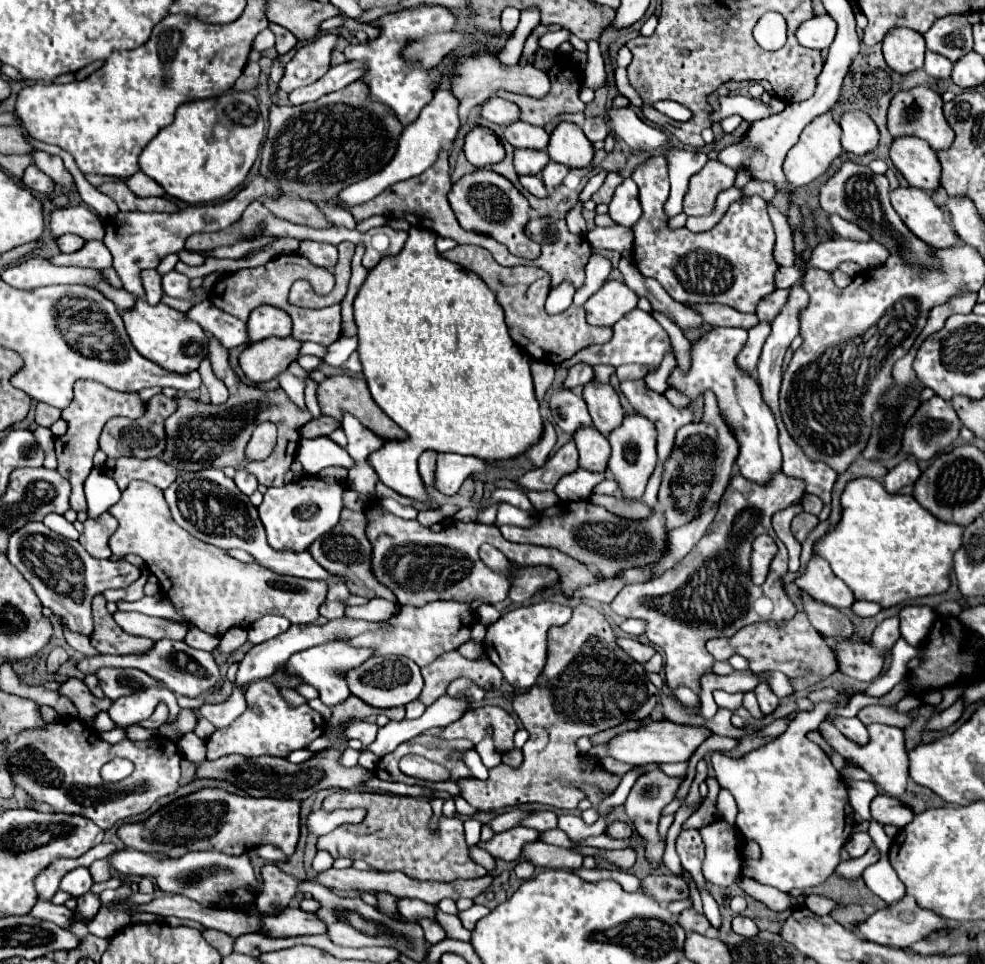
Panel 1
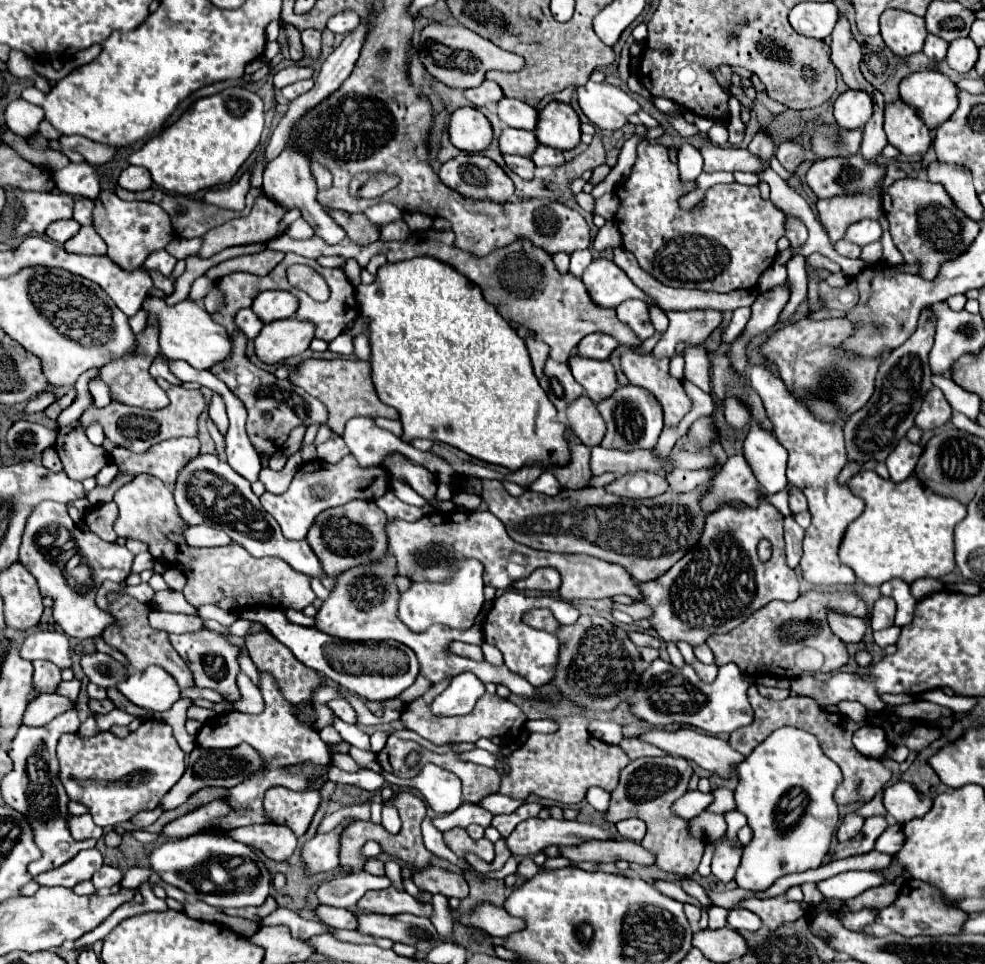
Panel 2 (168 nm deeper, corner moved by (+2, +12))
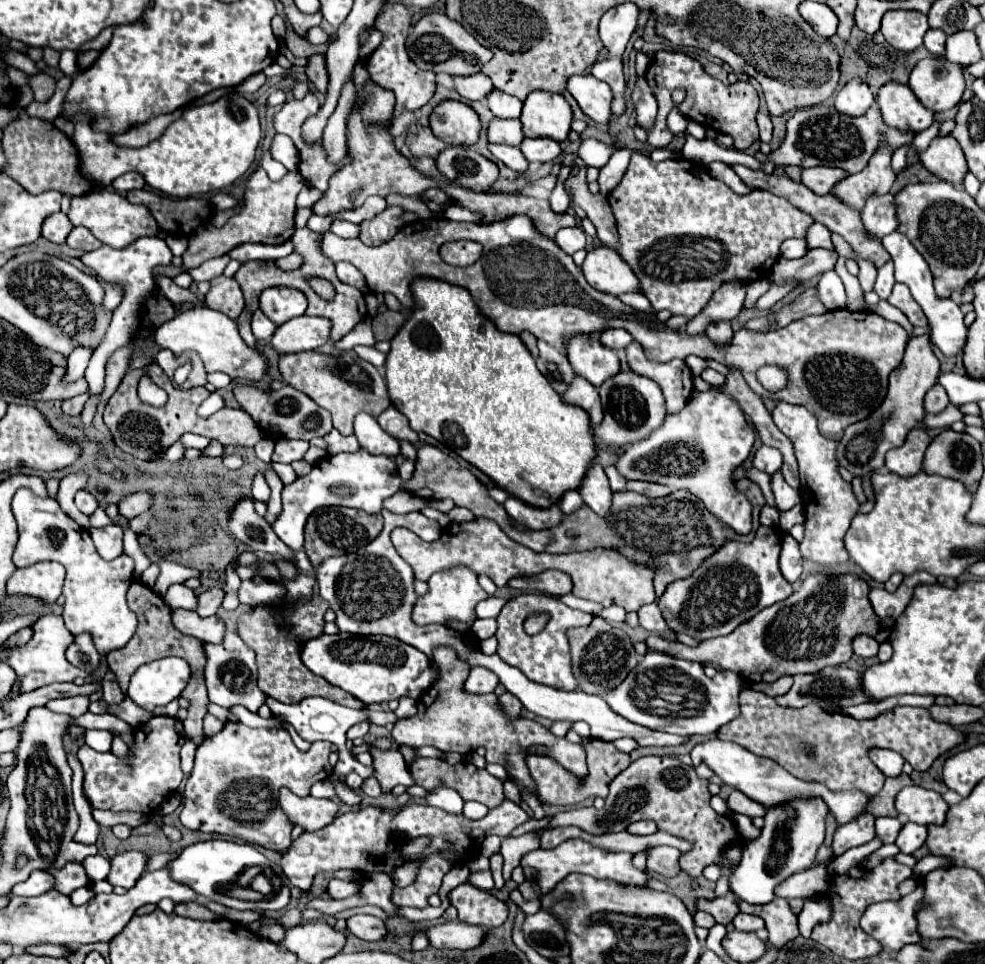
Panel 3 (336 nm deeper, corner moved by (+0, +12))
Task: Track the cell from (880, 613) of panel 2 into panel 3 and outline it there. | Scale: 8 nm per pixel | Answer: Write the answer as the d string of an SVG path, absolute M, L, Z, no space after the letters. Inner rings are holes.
M915 572L911 576L905 576L897 592L887 592L885 588L877 590L873 588L869 592L869 600L873 604L873 610L879 618L899 618L901 612L905 610L915 586L919 584L937 584L937 578L927 574L927 572Z

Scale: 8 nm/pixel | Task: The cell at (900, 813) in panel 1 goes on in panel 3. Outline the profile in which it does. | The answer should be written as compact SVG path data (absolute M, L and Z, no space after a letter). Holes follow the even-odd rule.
M905 786L895 798L895 808L909 822L943 824L949 804L941 798L941 794L933 790L921 786Z

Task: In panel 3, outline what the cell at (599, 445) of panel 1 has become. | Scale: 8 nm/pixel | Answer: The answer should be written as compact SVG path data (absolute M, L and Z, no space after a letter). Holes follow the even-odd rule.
M575 376L569 390L565 392L563 400L567 404L575 404L575 406L583 408L591 418L591 428L599 426L599 422L603 420L603 410L601 410L601 400L599 400L597 388L593 384L589 384L585 378Z

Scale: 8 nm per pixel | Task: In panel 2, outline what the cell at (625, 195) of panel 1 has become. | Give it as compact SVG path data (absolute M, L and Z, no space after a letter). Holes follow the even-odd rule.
M603 194L599 200L595 200L593 214L603 216L605 220L613 220L615 212L617 212L617 196L615 194Z

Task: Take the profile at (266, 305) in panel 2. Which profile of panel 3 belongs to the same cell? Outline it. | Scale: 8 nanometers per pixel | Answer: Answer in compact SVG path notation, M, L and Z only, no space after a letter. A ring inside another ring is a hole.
M267 288L261 292L261 310L277 326L295 316L303 316L305 308L307 298L295 288Z

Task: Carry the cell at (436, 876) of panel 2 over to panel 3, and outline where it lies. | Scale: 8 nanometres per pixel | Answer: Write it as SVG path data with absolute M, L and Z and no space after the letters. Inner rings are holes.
M459 884L449 892L449 902L457 908L459 920L479 926L501 926L507 920L507 906L491 892L475 888L471 884Z

